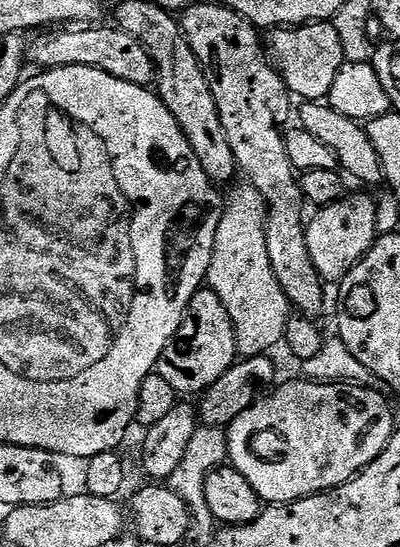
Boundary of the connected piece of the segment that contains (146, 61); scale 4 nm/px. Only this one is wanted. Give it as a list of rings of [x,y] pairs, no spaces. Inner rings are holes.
[[[76,27],[71,31],[56,31],[40,46],[35,46],[34,61],[40,64],[41,70],[69,69],[75,65],[94,67],[122,79],[126,83],[134,83],[145,87],[156,80],[156,65],[150,55],[130,35],[123,33],[119,27],[112,29],[96,29],[100,27]]]

